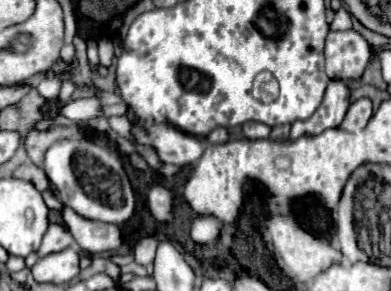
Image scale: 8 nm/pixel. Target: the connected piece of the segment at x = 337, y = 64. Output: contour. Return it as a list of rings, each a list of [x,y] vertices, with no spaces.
[[[354,30],[330,32],[326,38],[326,74],[330,78],[360,78],[370,56],[368,42]]]

